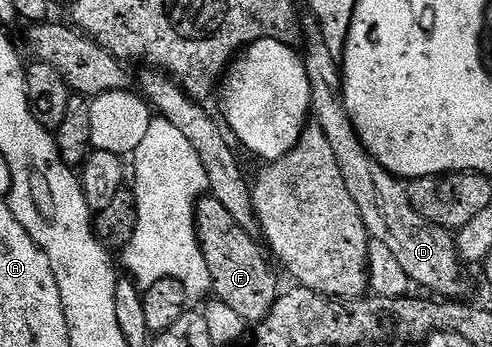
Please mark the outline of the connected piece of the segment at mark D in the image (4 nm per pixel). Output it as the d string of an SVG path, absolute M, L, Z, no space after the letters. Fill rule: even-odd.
M309 20L309 23L304 23L304 46L307 84L311 84L309 109L312 121L322 128L335 152L336 163L352 199L358 204L359 216L366 225L368 237L384 244L394 254L395 260L399 260L399 268L407 272L414 287L426 286L430 295L445 300L460 299L464 295L461 293L465 290L465 278L461 275L463 263L461 255L457 253L454 235L441 226L431 224L431 220L423 220L423 216L411 208L406 183L394 174L388 174L363 148L351 124L351 116L347 116L339 59L331 56L331 48L327 48L327 40L323 40L320 22Z

